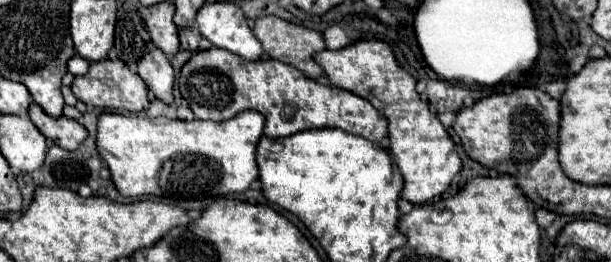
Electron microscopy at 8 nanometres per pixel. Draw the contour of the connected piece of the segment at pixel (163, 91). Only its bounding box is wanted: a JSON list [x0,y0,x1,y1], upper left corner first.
[139,50,175,104]

